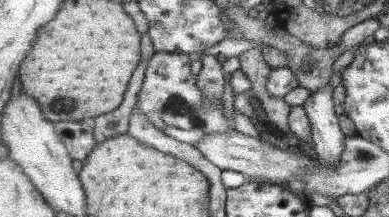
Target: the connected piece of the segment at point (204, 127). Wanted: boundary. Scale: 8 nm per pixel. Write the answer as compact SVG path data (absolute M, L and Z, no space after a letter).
M161 51L149 59L138 106L157 128L173 138L195 145L211 133L229 132L233 123L223 117L221 100L208 100L198 87L198 75L191 72L191 56Z

